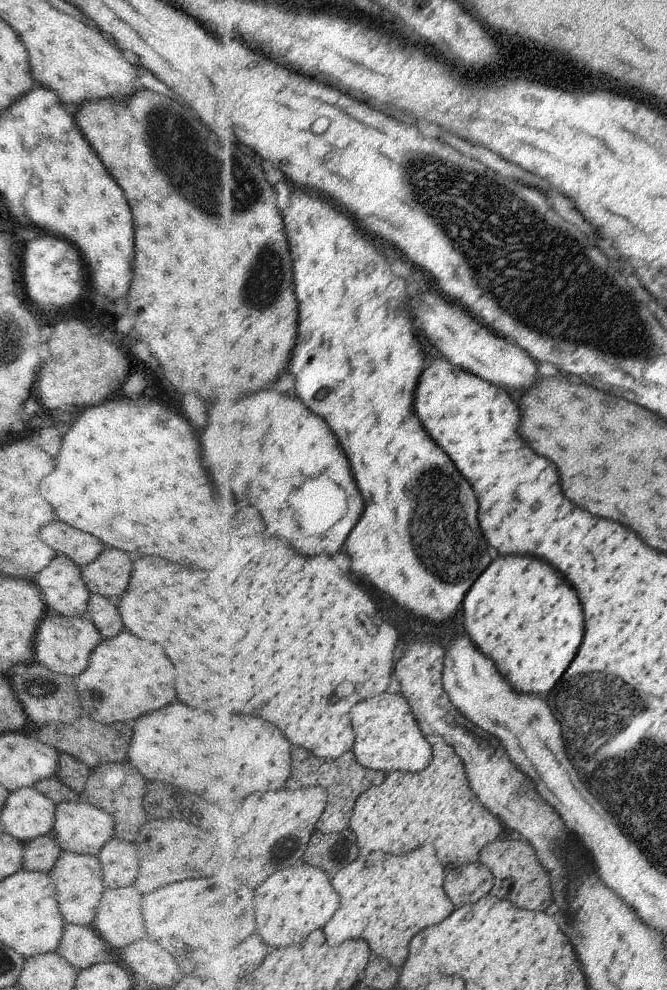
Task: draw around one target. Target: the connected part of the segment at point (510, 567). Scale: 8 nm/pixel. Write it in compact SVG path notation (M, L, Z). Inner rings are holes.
M536 558L494 560L466 598L464 618L470 638L498 662L498 670L506 672L518 692L550 690L576 658L584 634L582 604L574 588Z

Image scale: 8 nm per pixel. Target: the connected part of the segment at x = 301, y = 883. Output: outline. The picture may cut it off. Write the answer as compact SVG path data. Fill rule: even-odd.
M303 862L270 876L257 892L259 935L272 948L302 944L326 925L342 908L341 893L325 869Z

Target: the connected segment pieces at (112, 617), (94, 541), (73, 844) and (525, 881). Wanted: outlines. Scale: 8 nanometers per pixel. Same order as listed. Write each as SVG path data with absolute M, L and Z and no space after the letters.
M92 595L83 617L96 625L104 639L113 639L124 630L117 601L102 595Z
M60 520L42 526L39 536L57 554L69 556L79 567L94 562L106 547L92 534Z
M81 801L60 802L55 805L55 821L52 834L63 851L98 857L104 844L113 837L114 819L109 812Z
M516 838L496 839L493 843L481 851L480 863L484 864L492 872L494 884L490 894L500 900L509 900L516 905L516 908L524 910L546 910L552 904L552 882L548 872L540 866L532 846L526 840Z

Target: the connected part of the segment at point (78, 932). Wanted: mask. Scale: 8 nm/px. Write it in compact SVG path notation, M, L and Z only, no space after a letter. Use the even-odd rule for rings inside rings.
M66 923L56 953L81 971L108 960L111 950L111 944L106 943L91 926Z

